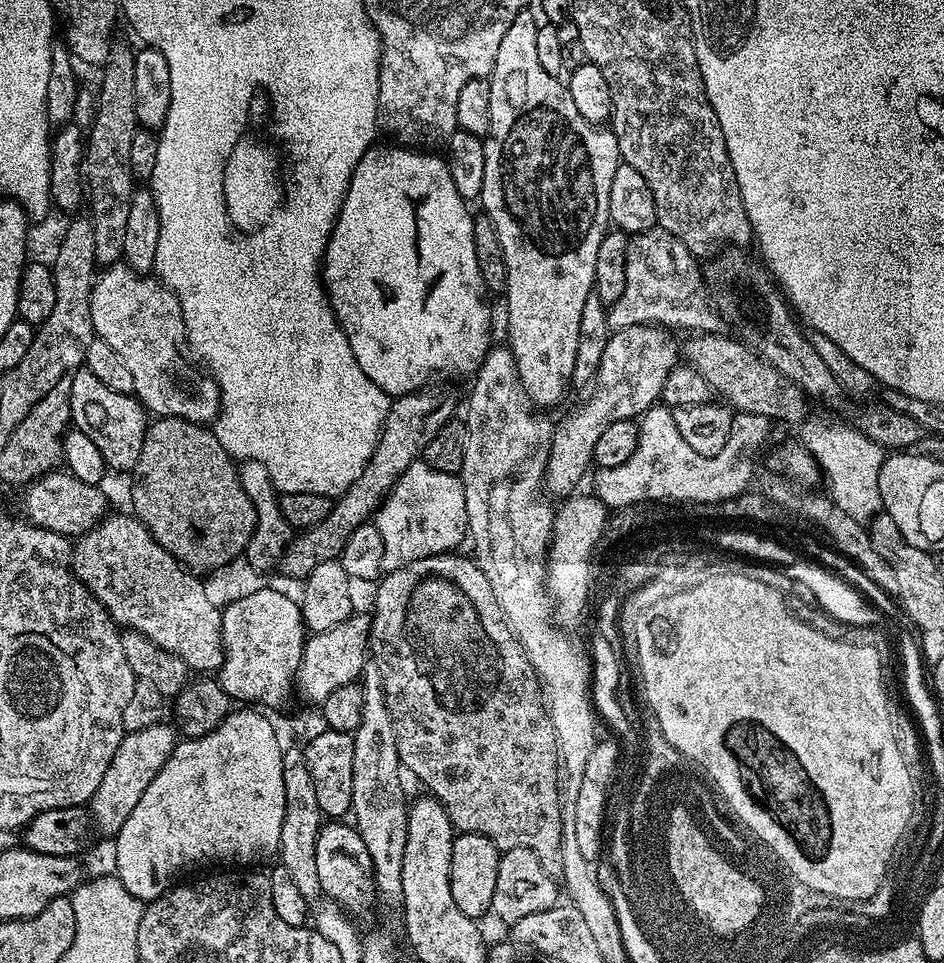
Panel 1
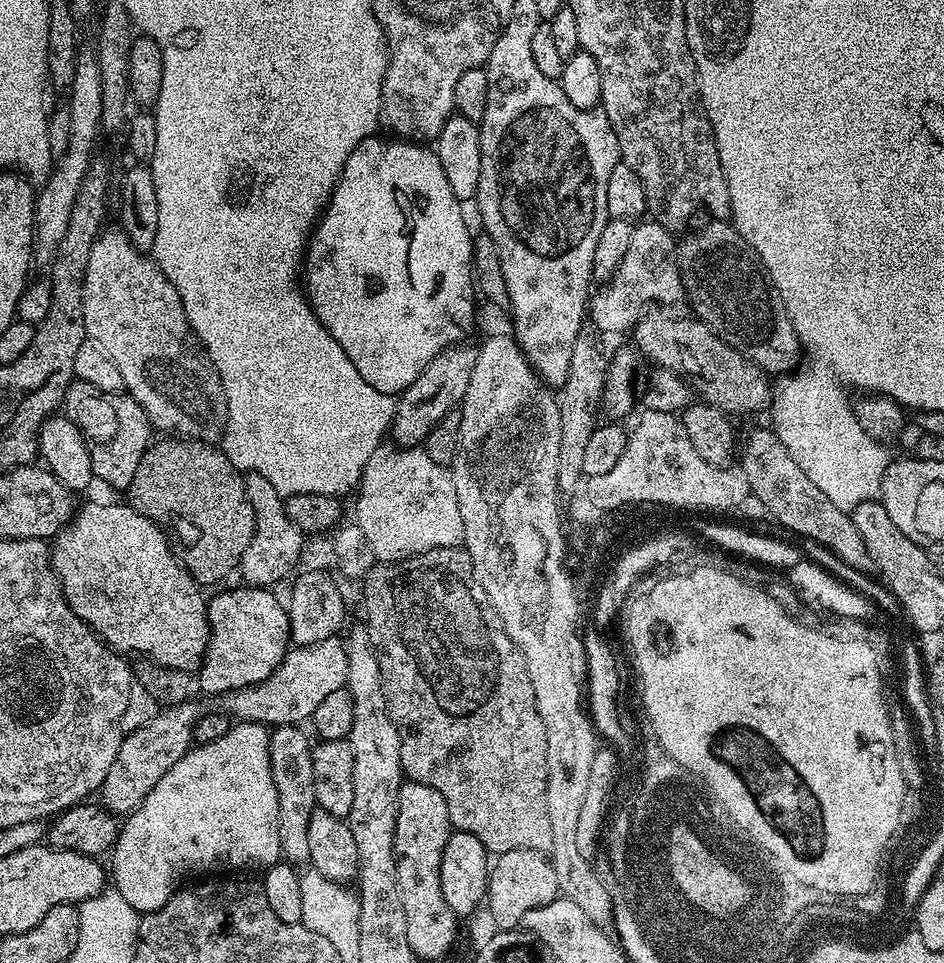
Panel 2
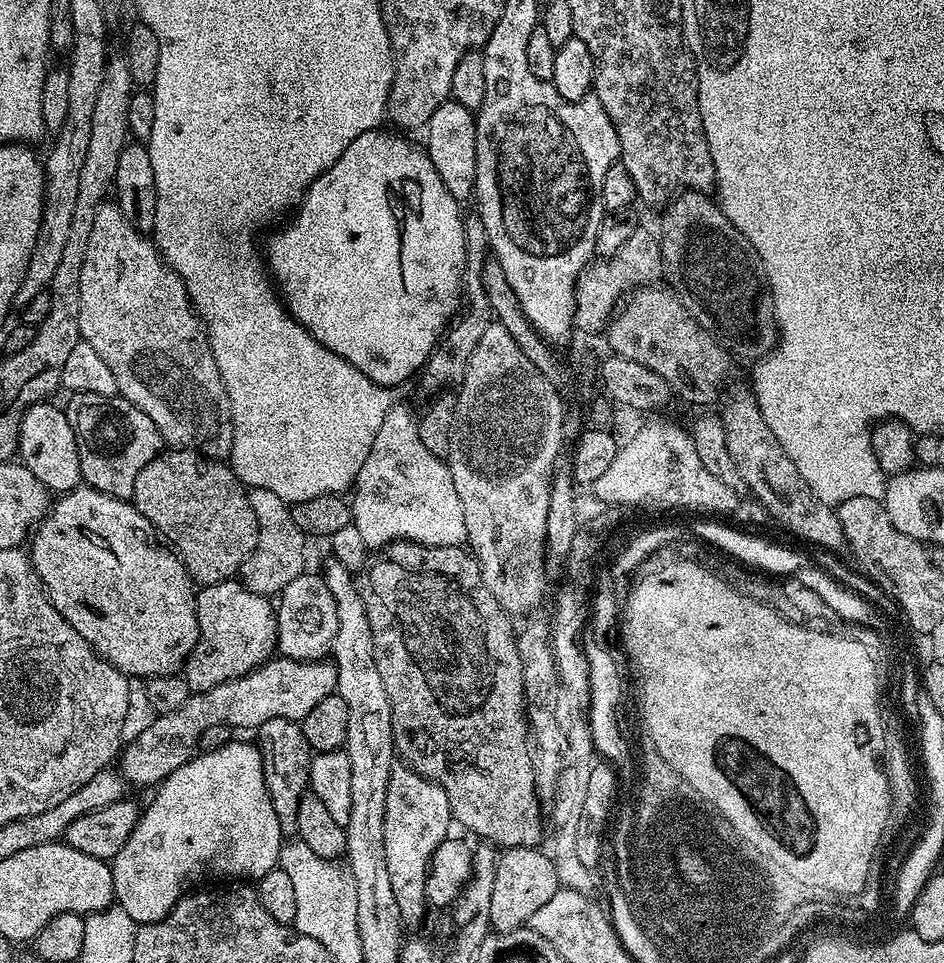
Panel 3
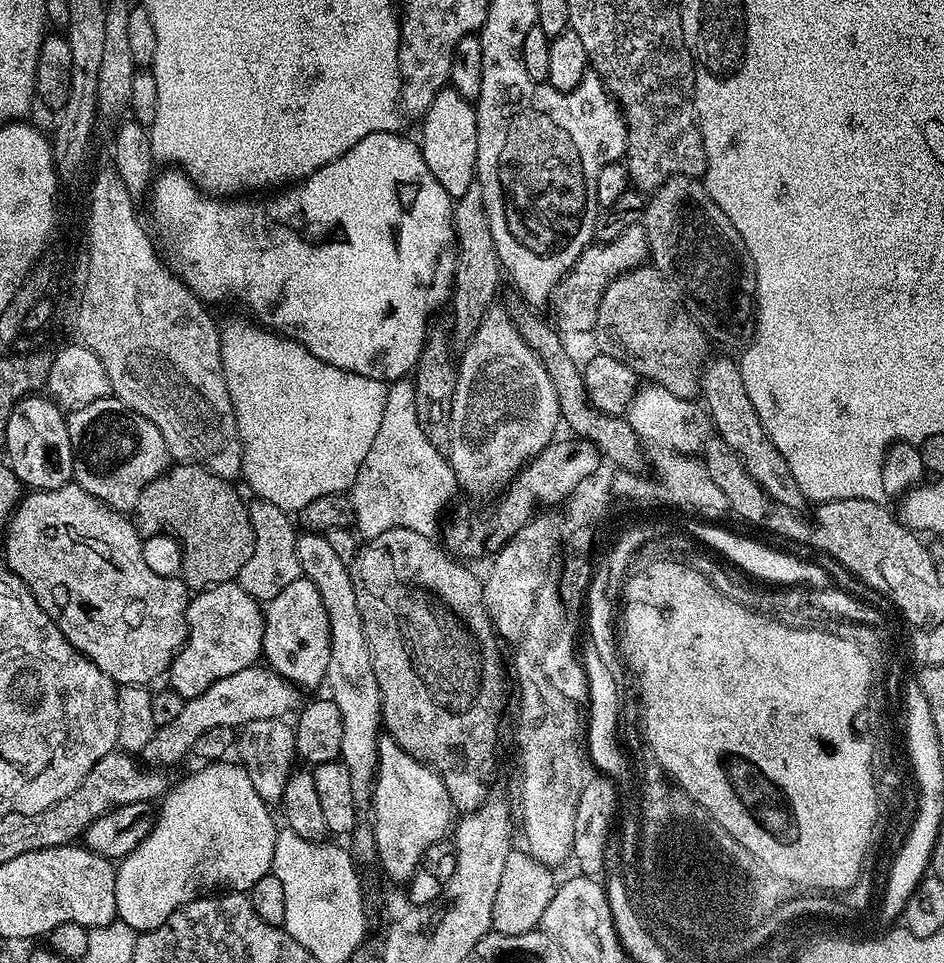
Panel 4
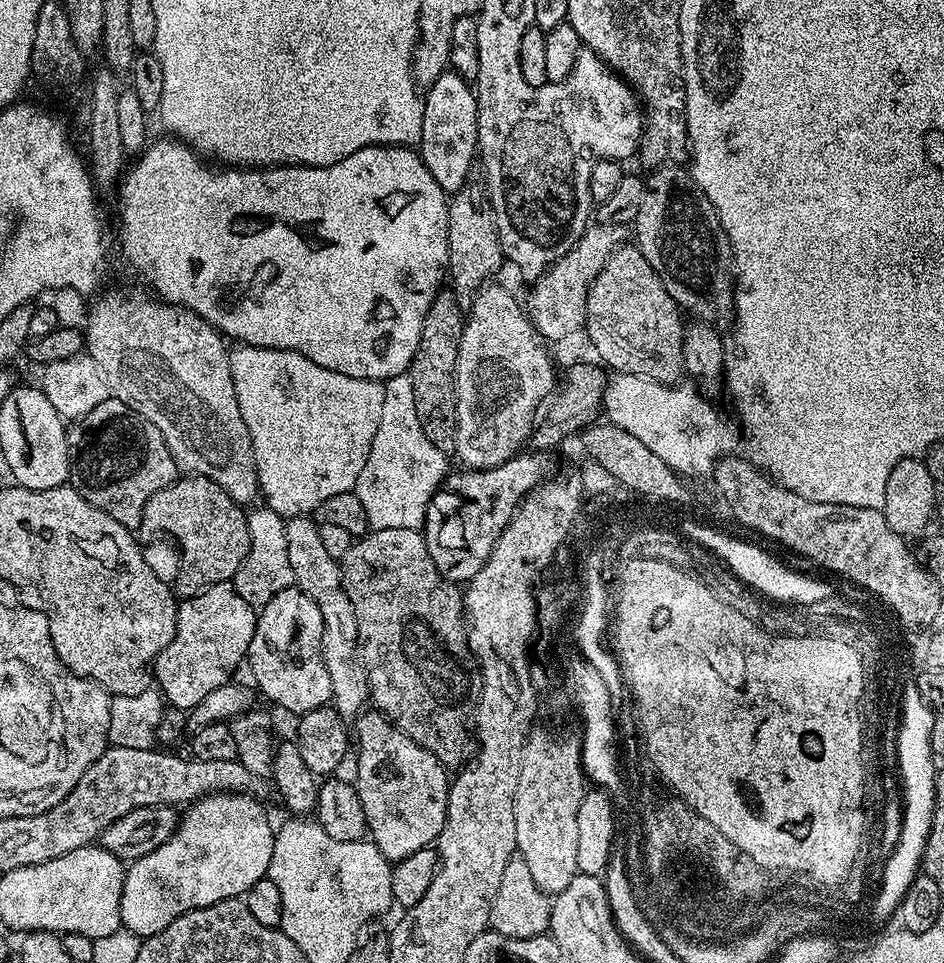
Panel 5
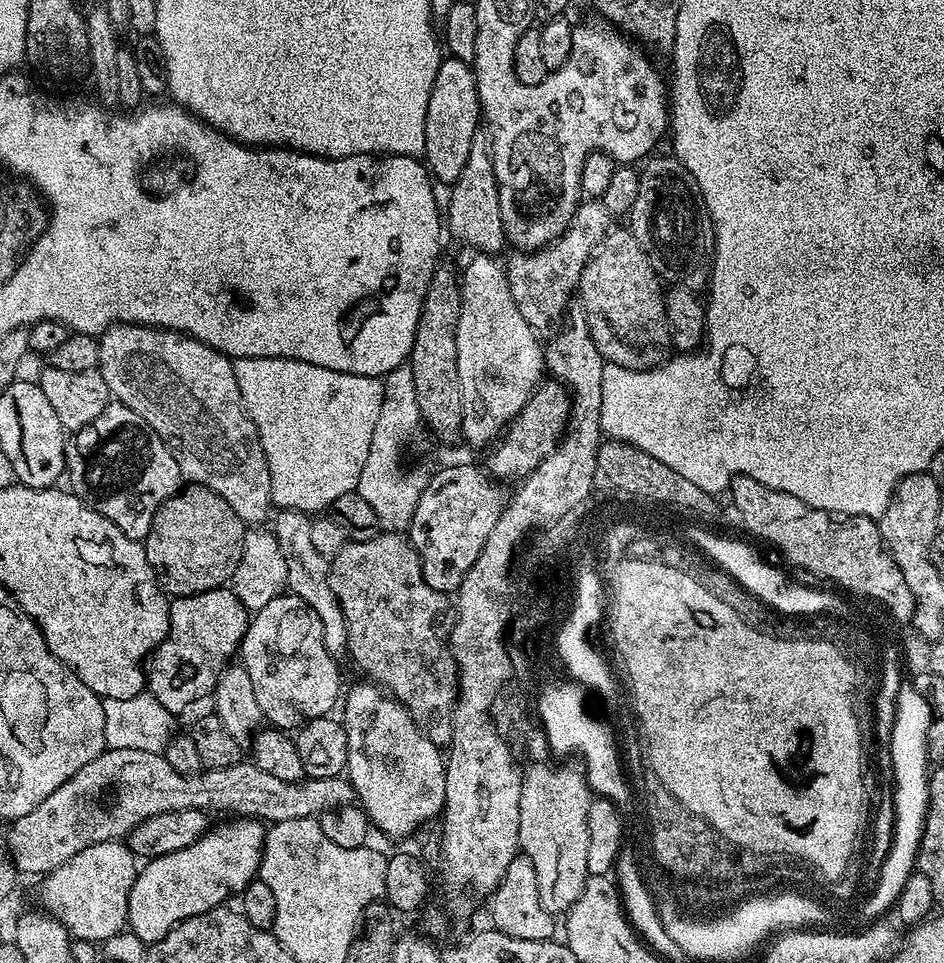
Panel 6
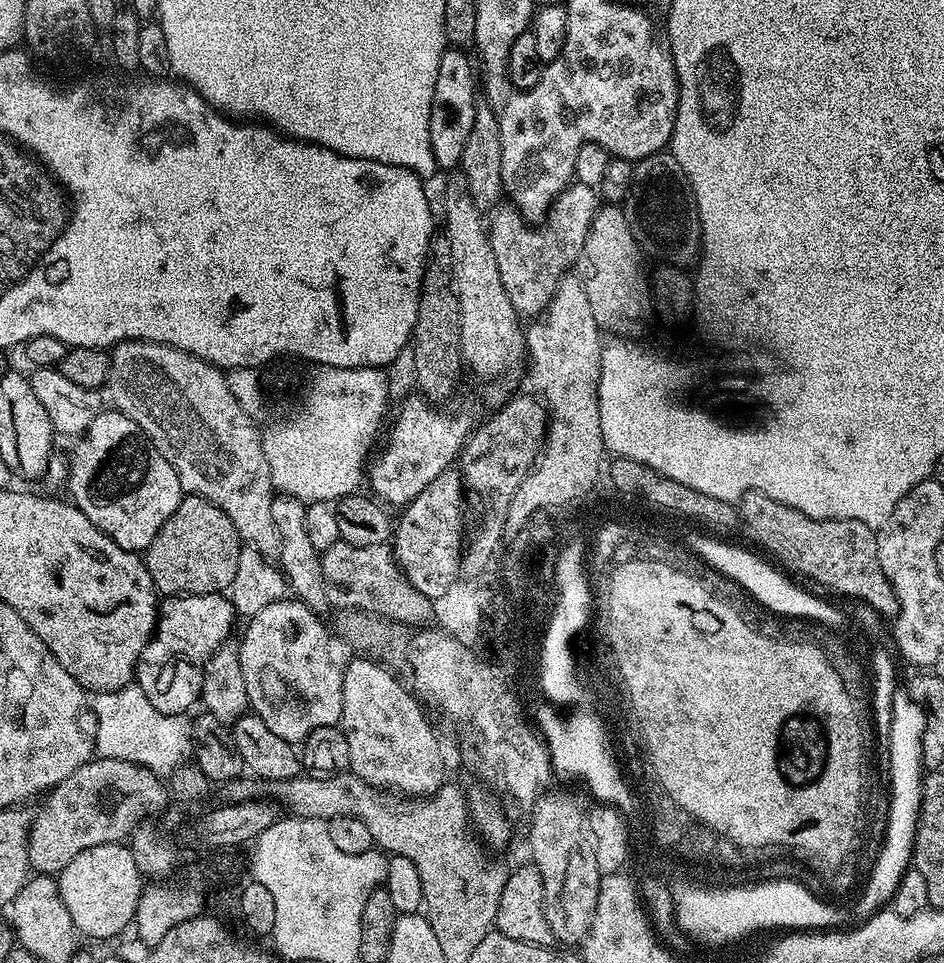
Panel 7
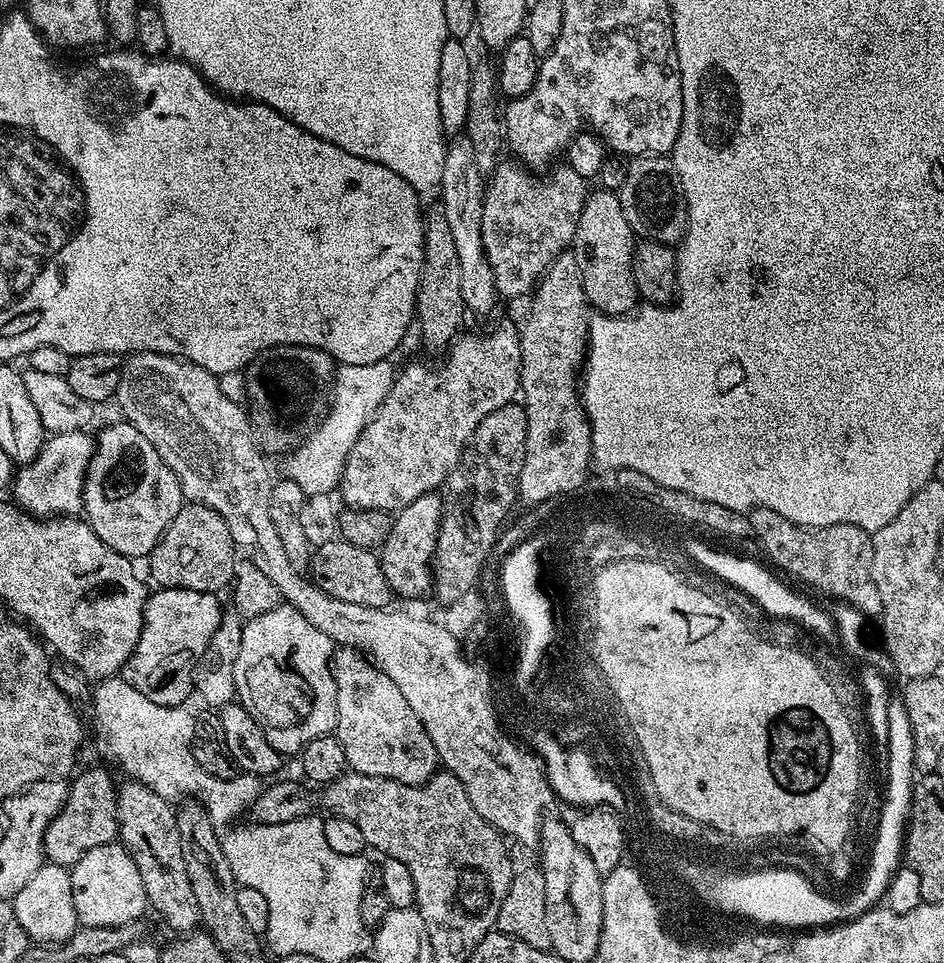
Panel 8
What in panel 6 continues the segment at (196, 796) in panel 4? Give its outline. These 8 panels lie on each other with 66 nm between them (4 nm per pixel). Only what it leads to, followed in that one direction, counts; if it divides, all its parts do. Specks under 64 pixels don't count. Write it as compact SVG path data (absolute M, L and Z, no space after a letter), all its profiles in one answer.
M234 818L232 822L213 830L205 831L198 842L186 846L180 850L174 850L172 854L165 856L153 856L148 864L136 873L136 881L130 890L130 902L128 903L127 927L147 946L157 944L174 926L178 926L186 918L194 918L211 908L219 908L225 903L227 896L235 897L244 891L245 886L251 880L257 879L260 871L260 859L264 853L264 837L266 828L256 818Z

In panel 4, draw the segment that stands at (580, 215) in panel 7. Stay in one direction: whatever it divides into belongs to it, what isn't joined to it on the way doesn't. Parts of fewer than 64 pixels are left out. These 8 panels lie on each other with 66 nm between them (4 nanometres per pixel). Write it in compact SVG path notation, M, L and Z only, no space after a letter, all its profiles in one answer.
M643 223L626 226L616 237L607 242L593 242L585 248L584 253L574 262L571 270L561 279L554 290L556 304L555 327L561 333L588 332L596 327L596 311L602 302L602 294L606 286L623 272L639 268L649 259L648 235Z

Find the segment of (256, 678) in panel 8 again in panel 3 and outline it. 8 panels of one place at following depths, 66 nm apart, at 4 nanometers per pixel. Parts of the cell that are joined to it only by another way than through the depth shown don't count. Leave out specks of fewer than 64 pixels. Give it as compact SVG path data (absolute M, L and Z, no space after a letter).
M305 574L294 578L278 594L276 609L276 648L290 660L323 660L329 655L332 639L338 630L338 606L323 575Z

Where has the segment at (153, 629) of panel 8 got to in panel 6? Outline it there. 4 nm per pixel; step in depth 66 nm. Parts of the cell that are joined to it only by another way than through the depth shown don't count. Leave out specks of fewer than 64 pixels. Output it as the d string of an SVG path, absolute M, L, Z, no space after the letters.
M231 587L215 588L197 596L178 596L168 606L168 633L161 644L156 647L146 664L146 688L150 695L166 710L180 714L183 708L191 706L215 689L216 678L224 671L226 665L239 653L240 643L248 629L250 613L238 602Z

